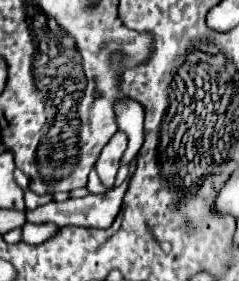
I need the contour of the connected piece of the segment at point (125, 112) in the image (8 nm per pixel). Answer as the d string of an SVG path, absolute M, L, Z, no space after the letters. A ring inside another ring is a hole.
M123 98L119 102L115 102L115 118L117 118L117 126L121 132L127 132L129 136L129 146L127 146L127 154L123 156L121 164L127 164L141 148L143 144L143 108L131 100L131 98Z

